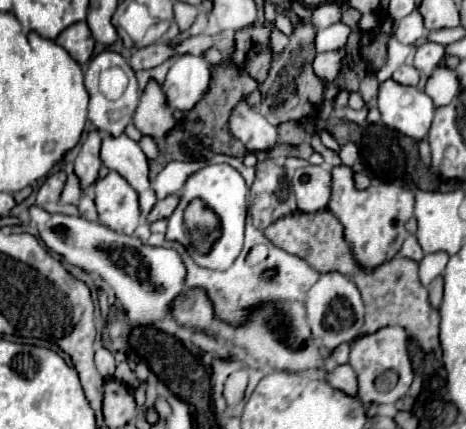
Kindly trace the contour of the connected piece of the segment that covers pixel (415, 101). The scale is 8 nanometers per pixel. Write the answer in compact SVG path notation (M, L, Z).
M387 78L379 84L375 102L383 124L389 128L413 138L415 142L421 142L427 136L435 104L425 96L425 92L421 92L421 88L405 88Z

